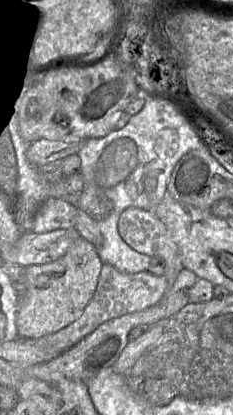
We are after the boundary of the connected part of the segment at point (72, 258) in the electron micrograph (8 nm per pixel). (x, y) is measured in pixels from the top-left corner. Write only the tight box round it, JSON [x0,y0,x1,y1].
[16,237,102,338]

